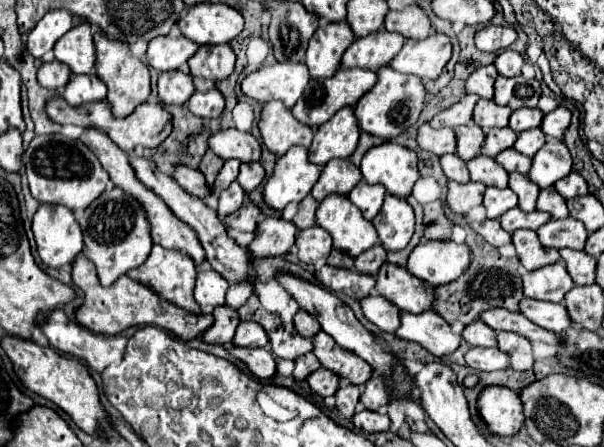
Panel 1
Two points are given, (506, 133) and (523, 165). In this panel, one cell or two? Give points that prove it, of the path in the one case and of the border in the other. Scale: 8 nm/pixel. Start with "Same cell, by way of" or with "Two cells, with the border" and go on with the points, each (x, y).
Two cells, with the border (495, 158), (497, 157), (497, 154), (500, 154), (501, 152), (503, 152), (503, 150), (514, 147)

